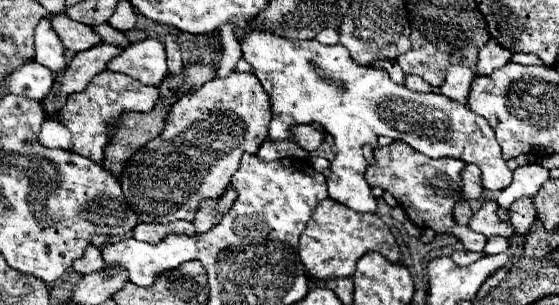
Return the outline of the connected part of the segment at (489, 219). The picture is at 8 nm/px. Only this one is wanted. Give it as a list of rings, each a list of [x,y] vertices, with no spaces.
[[[486,200],[482,204],[482,208],[470,218],[470,226],[484,234],[486,238],[492,238],[492,236],[504,236],[504,238],[510,238],[514,234],[514,226],[512,224],[504,224],[498,214],[496,214],[496,208],[498,204],[492,202],[492,200]]]

